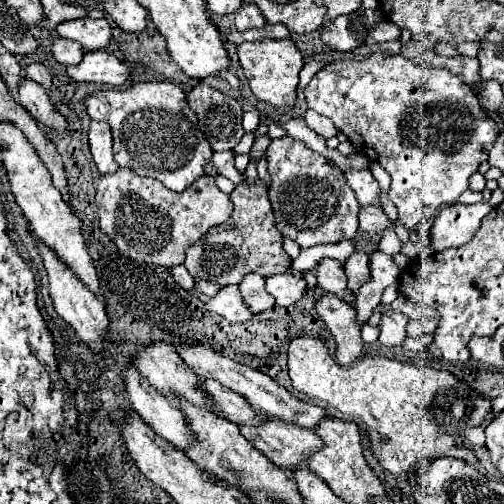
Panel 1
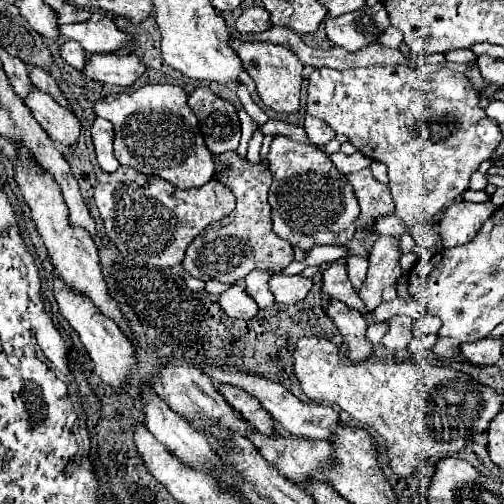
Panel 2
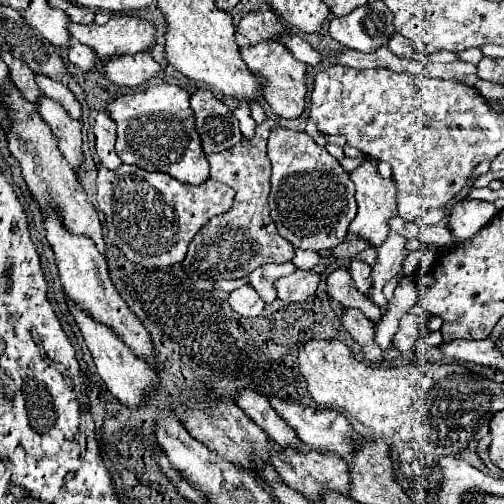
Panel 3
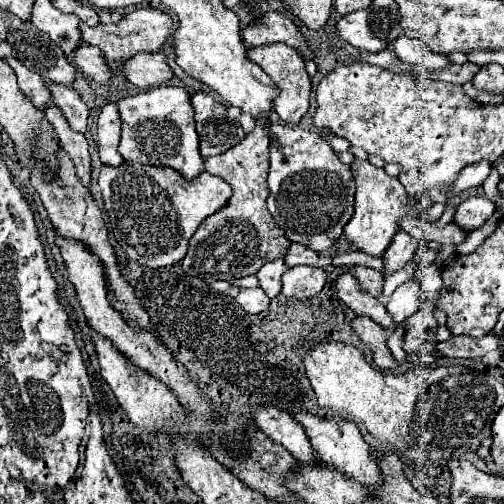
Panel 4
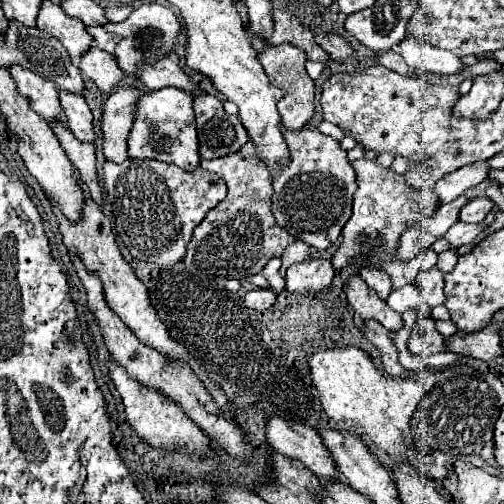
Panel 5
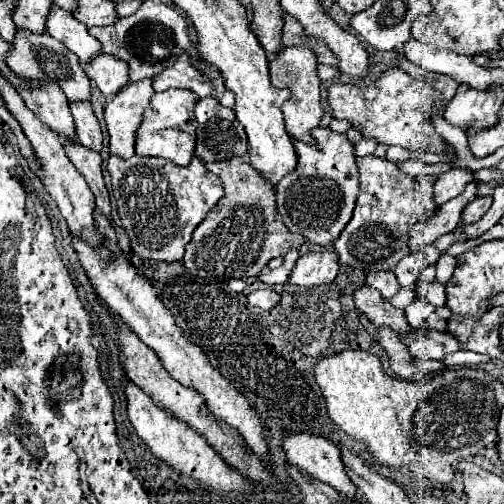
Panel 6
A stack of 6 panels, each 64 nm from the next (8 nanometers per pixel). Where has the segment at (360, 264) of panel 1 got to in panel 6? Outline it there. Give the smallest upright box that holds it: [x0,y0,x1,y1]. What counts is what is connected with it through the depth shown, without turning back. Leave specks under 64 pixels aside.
[366,272,400,300]

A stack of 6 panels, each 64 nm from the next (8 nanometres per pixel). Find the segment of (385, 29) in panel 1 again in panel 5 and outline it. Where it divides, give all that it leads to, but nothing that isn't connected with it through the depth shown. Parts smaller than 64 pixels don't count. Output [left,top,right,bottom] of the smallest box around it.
[398,38,464,76]

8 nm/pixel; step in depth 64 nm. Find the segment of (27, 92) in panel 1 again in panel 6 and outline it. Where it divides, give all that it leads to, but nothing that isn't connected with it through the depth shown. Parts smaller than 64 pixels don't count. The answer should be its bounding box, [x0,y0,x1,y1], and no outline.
[64,140,110,218]

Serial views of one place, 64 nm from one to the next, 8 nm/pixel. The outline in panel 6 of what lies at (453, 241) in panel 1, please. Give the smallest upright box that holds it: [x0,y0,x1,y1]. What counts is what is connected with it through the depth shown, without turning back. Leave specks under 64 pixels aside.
[462,196,492,224]

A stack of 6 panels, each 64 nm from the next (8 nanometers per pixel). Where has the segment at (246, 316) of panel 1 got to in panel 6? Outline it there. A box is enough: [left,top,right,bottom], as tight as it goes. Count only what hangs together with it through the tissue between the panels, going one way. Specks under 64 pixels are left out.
[248,288,280,310]

